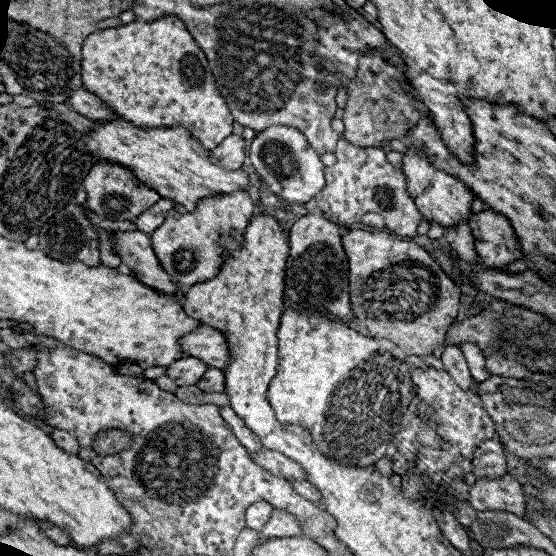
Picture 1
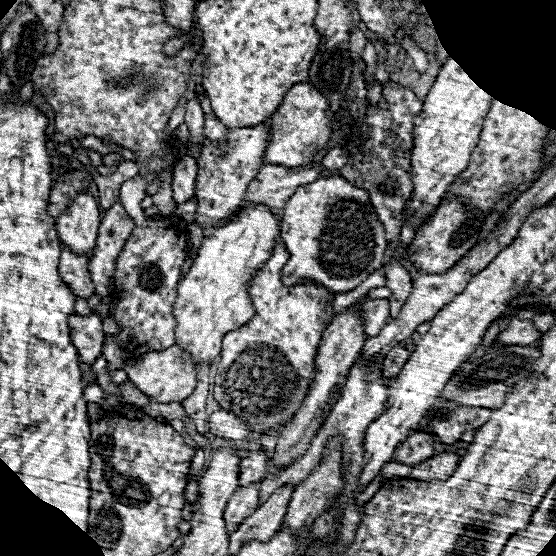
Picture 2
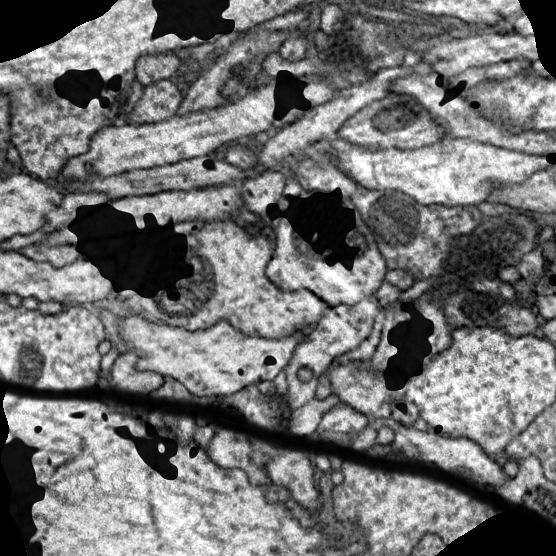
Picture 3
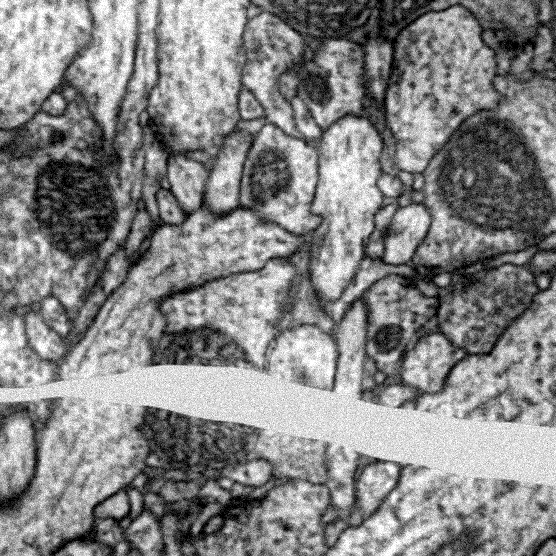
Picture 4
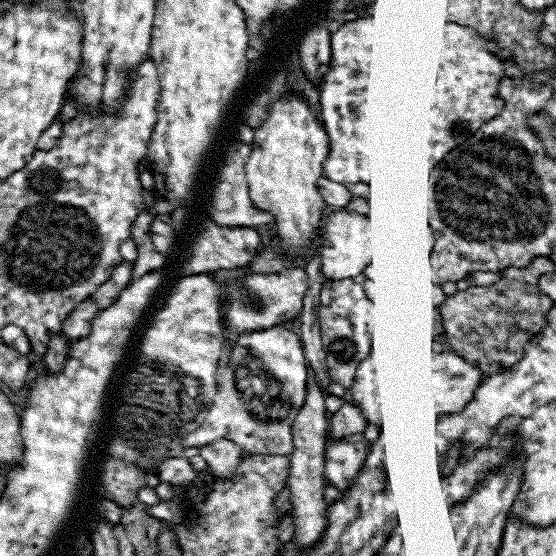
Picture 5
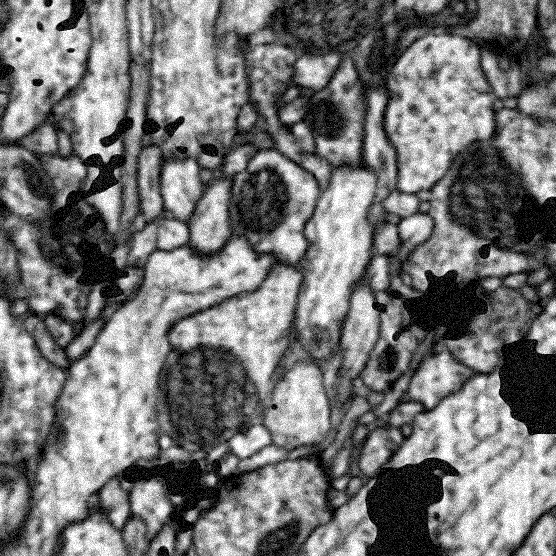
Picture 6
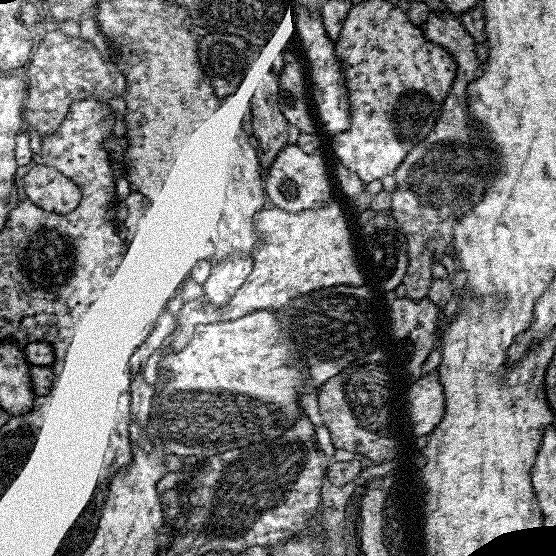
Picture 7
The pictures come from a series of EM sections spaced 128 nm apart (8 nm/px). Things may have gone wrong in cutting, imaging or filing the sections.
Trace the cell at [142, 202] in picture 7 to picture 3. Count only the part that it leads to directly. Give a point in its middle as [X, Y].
[262, 194]

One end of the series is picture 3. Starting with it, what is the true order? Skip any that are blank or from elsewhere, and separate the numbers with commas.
3, 2, 6, 4, 5, 1, 7

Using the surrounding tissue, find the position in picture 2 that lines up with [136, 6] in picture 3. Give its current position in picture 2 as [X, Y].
[499, 499]

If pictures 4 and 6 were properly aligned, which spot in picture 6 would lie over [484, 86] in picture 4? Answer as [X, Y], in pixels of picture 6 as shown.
[483, 109]

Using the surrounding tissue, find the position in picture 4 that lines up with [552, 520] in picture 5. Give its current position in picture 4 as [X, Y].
[525, 555]

